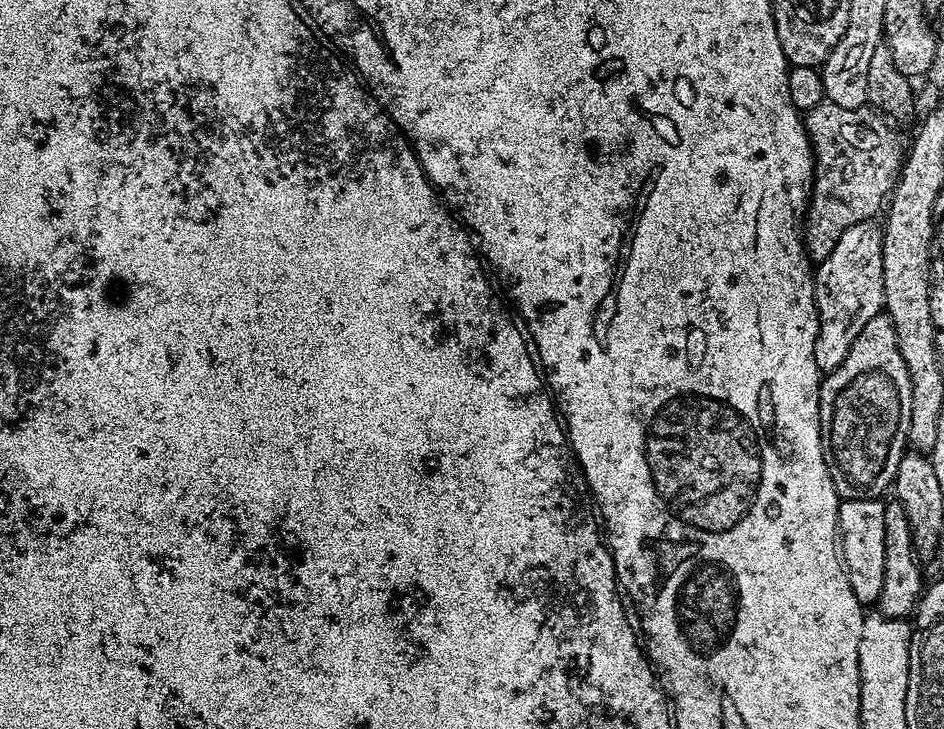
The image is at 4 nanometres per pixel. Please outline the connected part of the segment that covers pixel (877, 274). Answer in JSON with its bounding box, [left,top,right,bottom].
[814,220,885,370]

